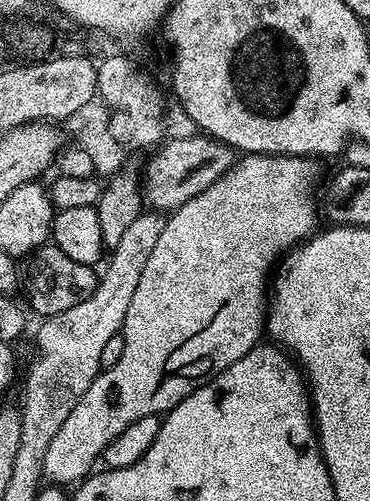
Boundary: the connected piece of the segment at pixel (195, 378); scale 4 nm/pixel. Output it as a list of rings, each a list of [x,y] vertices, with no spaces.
[[[241,154],[233,162],[231,169],[222,177],[218,177],[218,181],[214,181],[214,185],[210,185],[210,189],[202,189],[202,193],[198,193],[198,197],[190,197],[190,201],[186,201],[186,205],[182,205],[165,218],[162,234],[159,235],[158,242],[154,244],[150,258],[146,261],[146,269],[142,269],[138,289],[134,289],[134,297],[130,297],[130,309],[126,309],[122,328],[124,336],[122,357],[118,357],[118,361],[114,361],[114,365],[103,368],[96,376],[90,389],[86,389],[86,393],[82,393],[78,405],[74,405],[74,409],[70,409],[70,417],[66,417],[66,421],[62,421],[62,429],[58,429],[54,441],[50,441],[50,449],[46,449],[44,479],[49,484],[79,484],[97,466],[95,463],[98,463],[98,460],[103,456],[106,445],[110,445],[110,441],[114,441],[114,437],[118,437],[118,433],[122,433],[122,429],[126,429],[126,425],[134,425],[134,421],[139,421],[141,417],[163,416],[169,411],[173,411],[183,399],[190,397],[190,393],[194,393],[199,387],[210,382],[215,375],[222,373],[230,365],[234,365],[234,361],[246,357],[246,353],[250,353],[252,348],[261,342],[262,332],[266,327],[266,292],[270,287],[268,274],[271,271],[273,274],[274,264],[277,260],[299,247],[304,240],[311,239],[318,227],[316,224],[316,215],[318,219],[317,195],[322,174],[320,175],[320,167],[316,163],[319,162],[315,158],[303,155]]]

